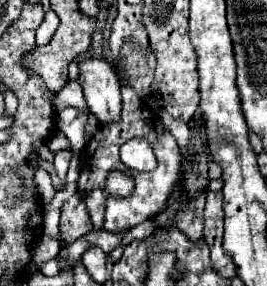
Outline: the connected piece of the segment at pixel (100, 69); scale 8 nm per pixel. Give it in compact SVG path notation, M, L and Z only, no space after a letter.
M85 58L79 62L79 84L83 88L87 106L91 110L91 114L97 116L97 120L101 124L109 124L109 122L117 122L121 118L121 86L119 86L119 78L113 70L113 66L105 60L105 58Z

